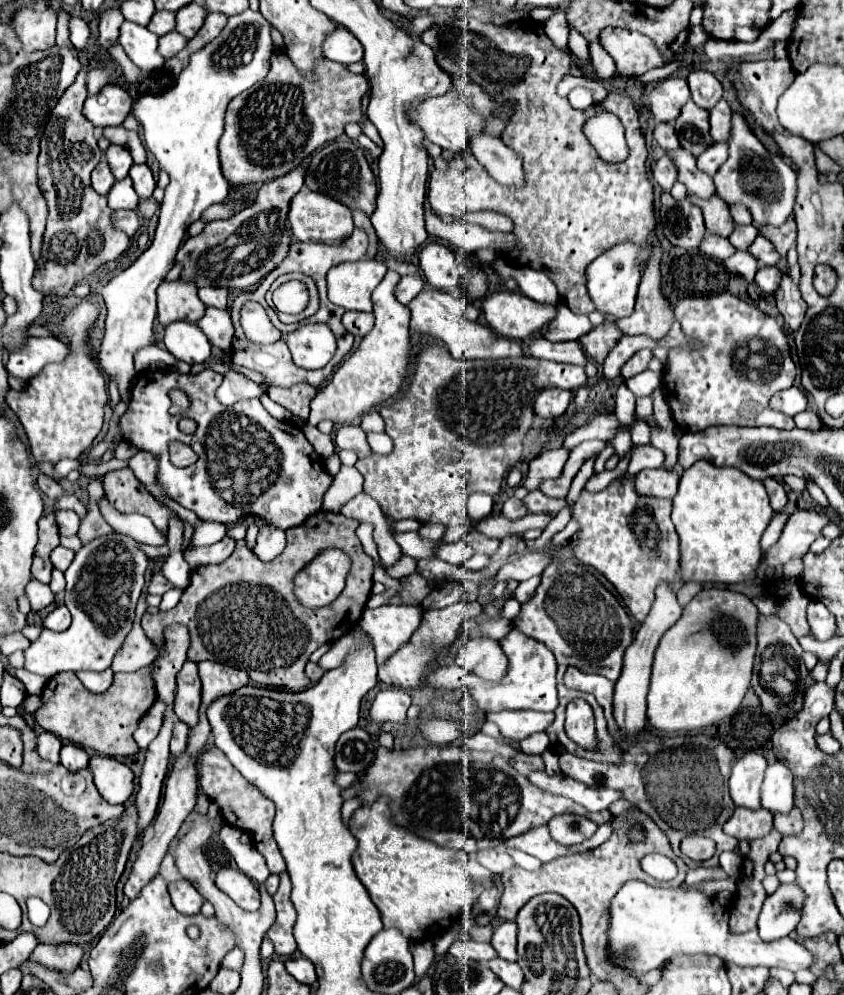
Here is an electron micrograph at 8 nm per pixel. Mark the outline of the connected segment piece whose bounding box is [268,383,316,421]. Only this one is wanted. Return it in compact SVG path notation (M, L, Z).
M300 383L300 385L294 385L294 387L270 387L268 389L268 397L286 407L294 417L300 417L302 421L308 419L308 411L310 411L310 401L312 397L316 395L316 389L306 385L306 383Z

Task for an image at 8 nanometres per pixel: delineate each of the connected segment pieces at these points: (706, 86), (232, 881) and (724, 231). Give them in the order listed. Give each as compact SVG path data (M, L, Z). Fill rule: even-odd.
M692 71L688 75L688 85L692 91L692 101L708 111L722 99L720 81L708 71Z
M224 867L216 873L216 885L232 901L240 903L242 909L256 911L260 907L260 893L258 893L256 885L252 883L252 879L246 877L244 873L240 873L232 867Z
M712 195L710 199L698 199L698 197L690 197L692 203L696 203L702 213L704 213L704 221L706 221L706 231L712 235L720 235L720 237L728 237L734 231L734 221L730 217L728 205Z

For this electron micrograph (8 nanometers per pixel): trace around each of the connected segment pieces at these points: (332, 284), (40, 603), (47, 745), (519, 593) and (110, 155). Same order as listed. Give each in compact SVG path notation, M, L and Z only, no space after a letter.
M374 259L340 263L328 271L328 299L346 311L372 311L370 293L386 271L386 265Z
M32 579L26 587L26 593L30 597L30 605L32 605L32 611L40 611L44 607L48 607L52 601L54 601L54 593L50 591L48 585Z
M44 731L44 733L38 735L36 751L40 753L42 759L52 761L52 763L58 763L60 761L60 749L62 749L62 741L56 735L52 735L48 731Z
M532 577L532 579L526 579L526 581L520 581L516 591L514 591L514 599L518 603L526 603L528 599L532 599L536 587L540 585L541 577Z
M110 145L106 149L106 159L110 163L110 169L112 169L112 175L120 181L128 175L130 167L132 167L132 157L130 153L124 149L124 147L118 147L118 145Z

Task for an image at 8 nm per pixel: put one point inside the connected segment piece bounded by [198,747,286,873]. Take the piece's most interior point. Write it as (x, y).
(244, 805)

